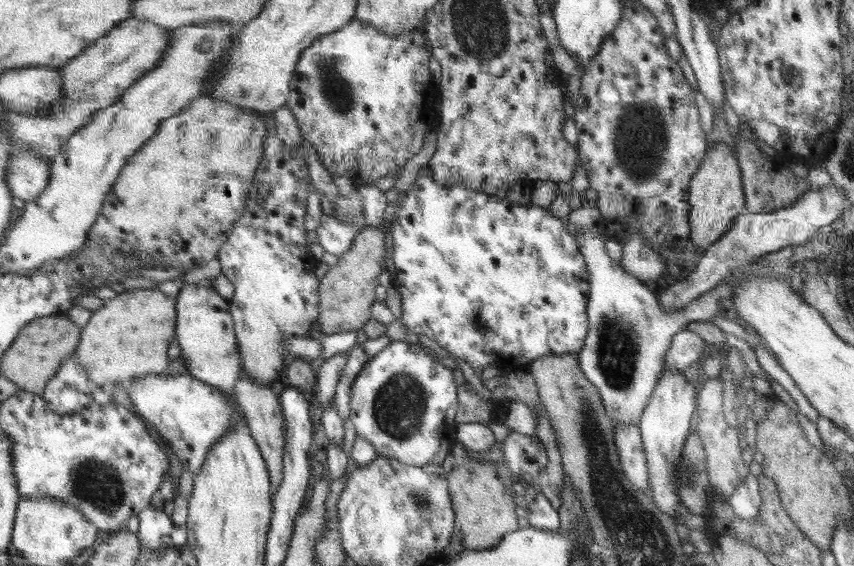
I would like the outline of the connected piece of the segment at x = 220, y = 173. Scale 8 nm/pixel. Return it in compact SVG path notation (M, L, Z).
M200 96L195 99L188 107L179 112L178 115L167 118L159 124L159 130L150 140L131 158L130 162L124 166L122 172L116 178L116 184L112 188L111 194L107 195L106 202L95 220L94 226L87 236L86 242L91 242L96 246L109 244L122 252L122 257L132 256L134 254L144 254L148 256L150 266L167 262L165 268L194 268L197 264L207 263L217 257L220 247L226 242L228 233L232 230L233 224L241 217L241 208L247 199L247 190L252 186L254 173L258 168L258 163L262 158L264 139L271 133L266 130L263 121L262 111L236 106L224 100L212 99L209 96Z

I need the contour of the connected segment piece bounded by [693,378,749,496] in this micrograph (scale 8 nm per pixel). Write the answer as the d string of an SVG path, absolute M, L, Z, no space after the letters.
M709 379L696 396L696 409L693 424L704 444L708 478L714 488L718 488L725 496L729 496L737 486L749 475L749 468L742 459L743 449L737 430L730 428L723 414L722 379Z

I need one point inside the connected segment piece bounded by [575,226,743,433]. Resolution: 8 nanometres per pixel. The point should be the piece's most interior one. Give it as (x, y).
(629, 333)

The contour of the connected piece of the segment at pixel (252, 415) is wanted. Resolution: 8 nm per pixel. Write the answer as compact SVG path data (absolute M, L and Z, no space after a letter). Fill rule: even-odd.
M246 376L237 380L236 385L234 385L234 392L235 400L242 408L244 417L246 417L246 424L250 426L252 436L258 441L264 460L267 461L268 469L271 471L271 491L276 492L280 488L283 479L283 455L286 435L286 423L281 413L278 392L273 389L264 389L264 386L252 383Z

